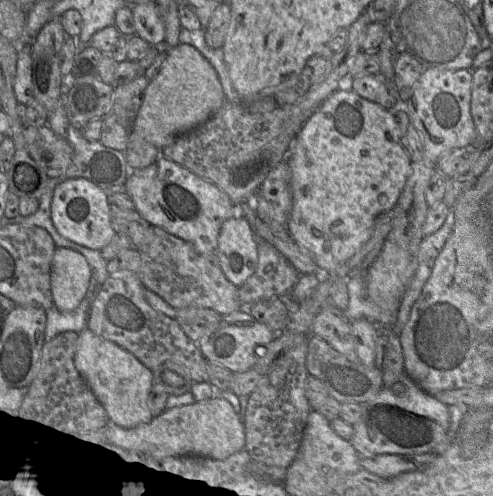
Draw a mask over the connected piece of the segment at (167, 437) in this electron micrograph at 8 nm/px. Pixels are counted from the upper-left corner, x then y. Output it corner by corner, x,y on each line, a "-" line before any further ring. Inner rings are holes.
222,397
166,409
151,422
130,429
110,423
102,432
108,437
108,447
118,447
125,451
138,450
150,460
159,463
179,458
223,461
245,447
244,422
231,403

